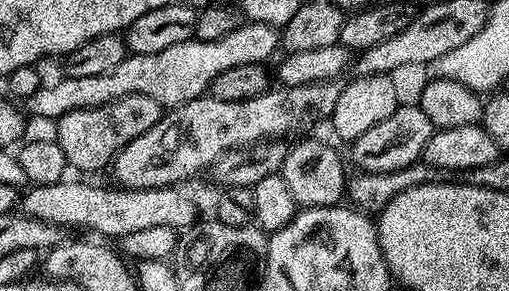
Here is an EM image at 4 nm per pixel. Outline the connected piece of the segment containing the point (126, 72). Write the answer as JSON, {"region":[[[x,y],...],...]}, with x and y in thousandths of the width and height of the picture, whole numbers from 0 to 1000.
{"region":[[[483,69],[460,96],[460,110],[436,124],[436,137],[389,137],[379,124],[369,144],[318,165],[318,179],[253,182],[232,234],[216,234],[216,247],[200,247],[200,261],[153,261],[143,251],[136,268],[118,268],[96,296],[94,285],[81,289],[75,316],[53,337],[51,378],[55,364],[57,395],[63,388],[79,405],[114,412],[147,378],[204,364],[257,323],[295,330],[295,344],[310,344],[316,371],[356,364],[383,337],[403,333],[415,313],[417,278],[436,261],[436,247],[468,234],[468,220],[525,216],[525,199],[540,179],[542,158],[546,172],[552,144],[544,93]]]}

